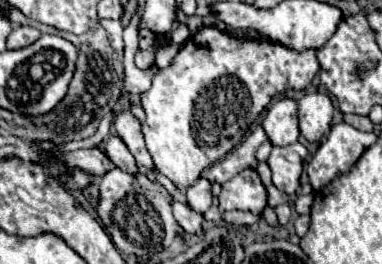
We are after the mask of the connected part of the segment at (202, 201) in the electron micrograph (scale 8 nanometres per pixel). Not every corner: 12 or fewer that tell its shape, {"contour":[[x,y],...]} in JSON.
{"contour":[[207,179],[185,189],[187,205],[205,213],[211,207],[211,183]]}

